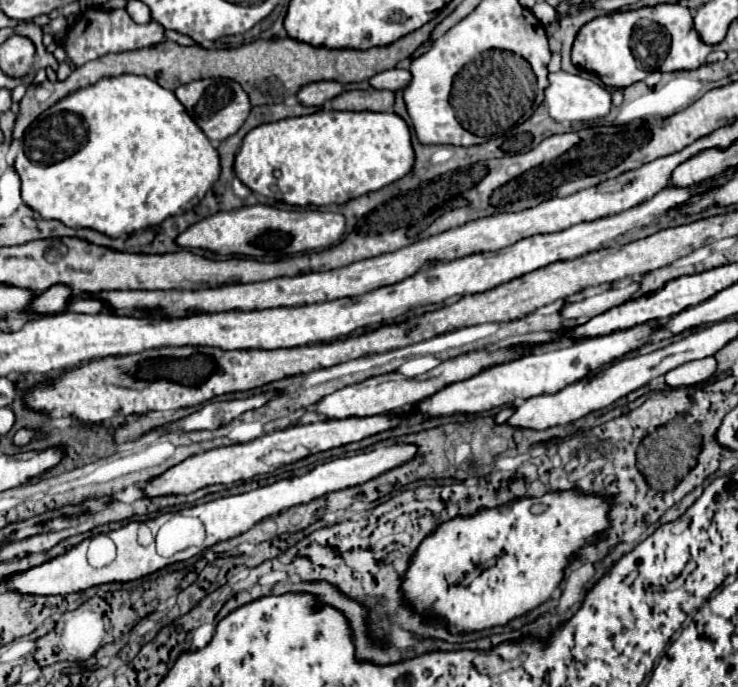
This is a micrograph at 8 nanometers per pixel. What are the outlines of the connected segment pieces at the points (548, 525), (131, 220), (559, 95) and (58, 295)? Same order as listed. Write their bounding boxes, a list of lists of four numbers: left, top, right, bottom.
[[405,490,609,632],[13,74,219,236],[545,70,611,124],[31,284,73,314]]

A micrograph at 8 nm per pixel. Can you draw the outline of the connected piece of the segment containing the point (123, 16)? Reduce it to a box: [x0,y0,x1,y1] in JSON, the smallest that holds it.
[61,10,163,66]

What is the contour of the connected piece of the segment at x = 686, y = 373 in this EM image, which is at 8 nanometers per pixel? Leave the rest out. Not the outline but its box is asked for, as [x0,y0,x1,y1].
[665,358,715,388]

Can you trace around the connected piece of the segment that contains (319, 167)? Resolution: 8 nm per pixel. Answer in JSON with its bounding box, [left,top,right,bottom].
[235,110,413,206]

